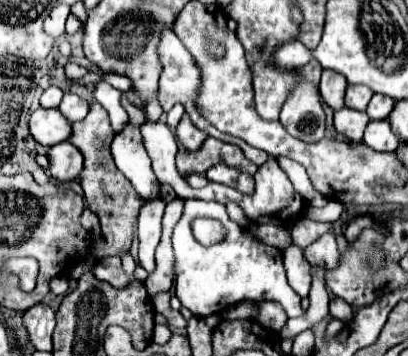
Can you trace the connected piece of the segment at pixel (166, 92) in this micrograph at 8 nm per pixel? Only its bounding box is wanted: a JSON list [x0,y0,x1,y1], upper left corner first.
[157,28,269,166]

